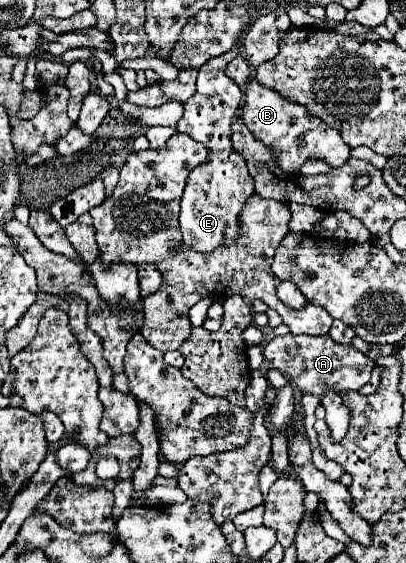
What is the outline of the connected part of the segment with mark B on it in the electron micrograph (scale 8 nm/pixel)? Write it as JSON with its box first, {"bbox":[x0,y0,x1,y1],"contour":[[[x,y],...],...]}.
{"bbox":[241,77,351,171],"contour":[[[255,77],[245,87],[245,105],[241,119],[255,135],[255,139],[273,147],[273,153],[277,155],[277,165],[281,169],[299,171],[309,155],[325,159],[331,167],[341,167],[349,159],[351,149],[341,139],[339,131],[323,123],[319,117],[311,115],[303,105],[285,99],[269,87],[263,87]]]}

